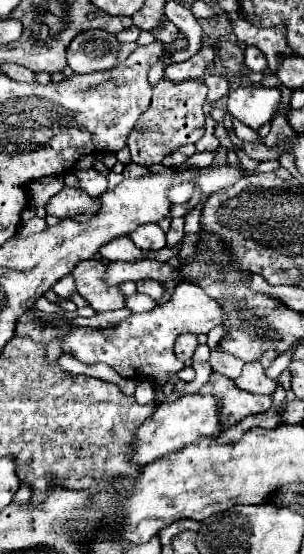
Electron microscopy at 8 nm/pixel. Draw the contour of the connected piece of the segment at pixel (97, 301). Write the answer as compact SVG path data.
M97 259L79 261L73 269L77 291L87 299L95 311L113 311L125 307L125 297L117 287L107 287L103 283L105 265Z

